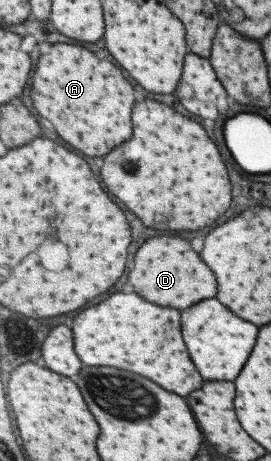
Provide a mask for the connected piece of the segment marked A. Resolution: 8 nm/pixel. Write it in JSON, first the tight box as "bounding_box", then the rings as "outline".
{"bounding_box":[30,44,132,156],"outline":[[[54,44],[48,54],[38,58],[32,72],[30,98],[34,110],[52,124],[54,132],[86,156],[104,156],[130,138],[132,86],[116,66],[80,46]]]}

